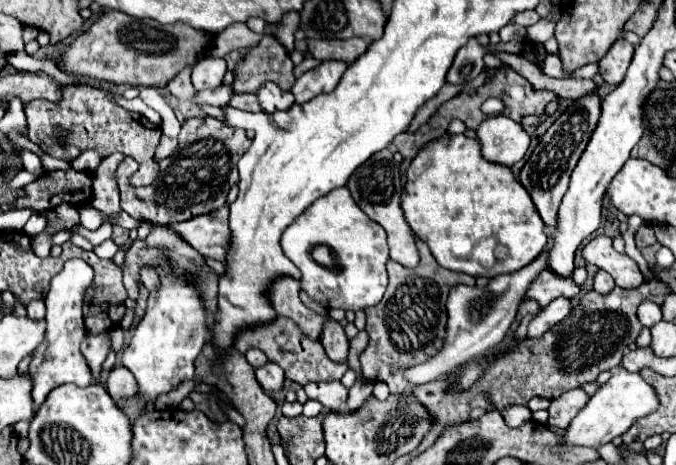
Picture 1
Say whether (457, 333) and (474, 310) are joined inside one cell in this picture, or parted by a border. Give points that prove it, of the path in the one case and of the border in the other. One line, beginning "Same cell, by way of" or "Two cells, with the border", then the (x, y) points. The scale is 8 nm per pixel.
Same cell, by way of (454, 326)

